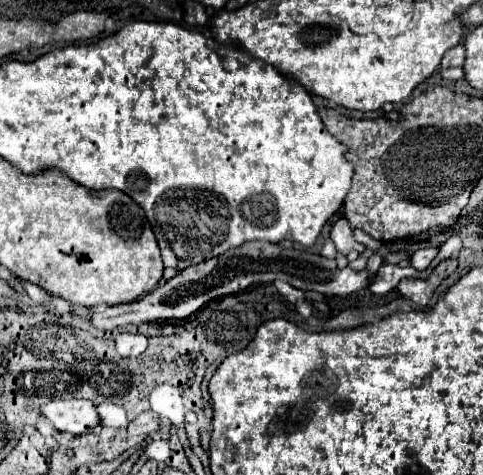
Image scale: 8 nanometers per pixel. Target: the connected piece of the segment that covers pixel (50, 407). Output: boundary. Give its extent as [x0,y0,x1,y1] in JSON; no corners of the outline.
[42,399,100,437]

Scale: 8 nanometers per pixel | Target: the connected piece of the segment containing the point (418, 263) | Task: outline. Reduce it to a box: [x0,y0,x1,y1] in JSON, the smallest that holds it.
[410,247,440,271]

